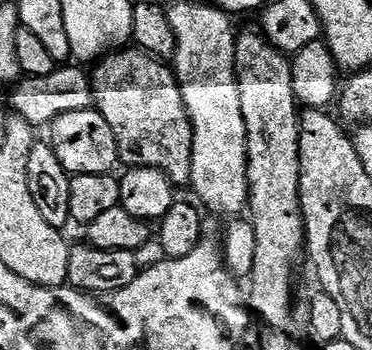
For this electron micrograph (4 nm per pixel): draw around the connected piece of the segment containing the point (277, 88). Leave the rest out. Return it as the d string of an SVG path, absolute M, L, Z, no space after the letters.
M258 30L255 31L247 31L238 36L235 41L235 70L239 76L239 92L241 93L241 109L243 110L243 116L245 117L245 125L247 126L247 180L249 181L249 221L253 225L253 233L257 239L257 249L253 252L253 269L251 270L251 274L249 276L249 284L251 283L251 299L249 295L249 307L252 312L255 311L260 315L261 318L264 319L265 322L268 323L271 327L283 327L287 322L291 319L291 270L295 267L295 262L299 259L299 254L304 254L305 251L305 226L303 224L303 206L301 205L301 201L299 200L299 116L301 114L300 104L297 102L295 98L295 93L293 89L293 77L291 76L291 62L292 60L288 58L288 56L282 55L276 47L273 46L272 43L267 42L266 39L263 38L262 34Z

